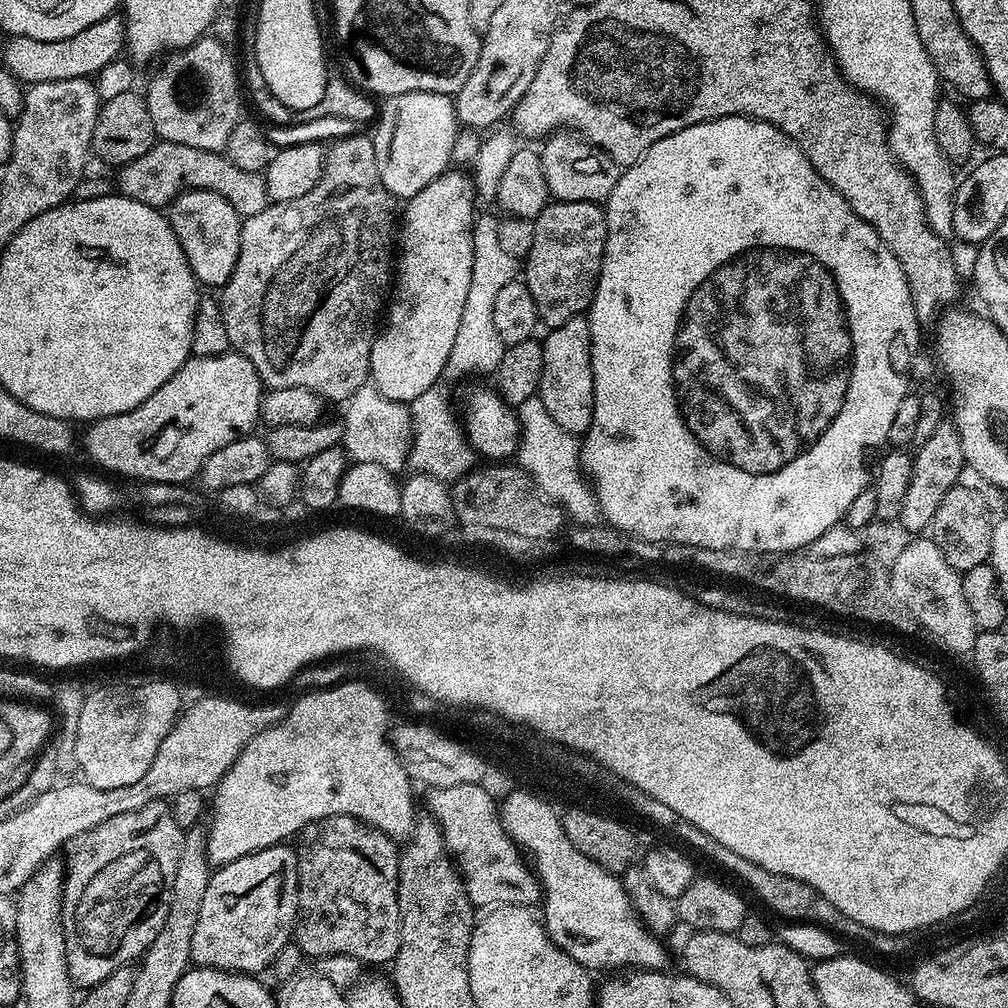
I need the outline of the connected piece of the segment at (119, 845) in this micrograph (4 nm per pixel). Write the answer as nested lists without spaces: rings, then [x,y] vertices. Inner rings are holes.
[[[155,800],[142,806],[142,810],[130,810],[130,814],[106,818],[106,822],[93,828],[75,845],[76,853],[66,864],[60,921],[66,938],[66,966],[77,989],[93,988],[120,968],[139,961],[150,942],[158,938],[158,928],[164,925],[170,910],[174,870],[178,870],[184,833],[185,829],[174,822],[171,807],[164,800]]]

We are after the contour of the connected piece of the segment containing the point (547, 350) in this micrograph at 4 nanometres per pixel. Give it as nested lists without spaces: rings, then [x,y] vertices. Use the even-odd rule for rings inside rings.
[[[583,315],[570,318],[562,322],[562,326],[551,329],[547,333],[548,337],[543,337],[544,361],[542,362],[542,378],[538,394],[542,398],[542,406],[546,406],[546,414],[562,426],[562,430],[573,434],[583,434],[592,425],[592,415],[594,414],[594,374],[592,373],[592,339],[588,329],[588,321]]]

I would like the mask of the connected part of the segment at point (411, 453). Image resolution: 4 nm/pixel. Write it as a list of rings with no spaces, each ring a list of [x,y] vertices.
[[[437,382],[430,390],[418,394],[410,401],[412,409],[412,449],[408,451],[408,464],[413,473],[424,472],[445,482],[461,480],[471,472],[478,460],[478,453],[472,448],[464,434],[461,421],[452,413],[452,400]]]

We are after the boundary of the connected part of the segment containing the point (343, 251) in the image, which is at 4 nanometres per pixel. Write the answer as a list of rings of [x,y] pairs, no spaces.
[[[365,134],[365,136],[344,136],[333,148],[327,149],[322,178],[312,190],[302,194],[302,198],[294,198],[290,202],[281,204],[272,202],[258,214],[243,217],[240,226],[238,262],[234,266],[234,274],[230,274],[228,281],[223,284],[218,299],[222,310],[222,322],[226,322],[229,345],[235,351],[241,352],[252,363],[254,370],[258,370],[260,382],[265,389],[305,387],[306,390],[316,392],[325,401],[347,402],[354,394],[354,390],[369,383],[372,371],[370,362],[372,344],[378,335],[378,321],[381,319],[382,309],[386,304],[386,293],[394,276],[394,237],[398,232],[398,204],[397,208],[396,204],[397,201],[390,194],[390,190],[382,186],[382,174],[378,174],[372,137]]]

